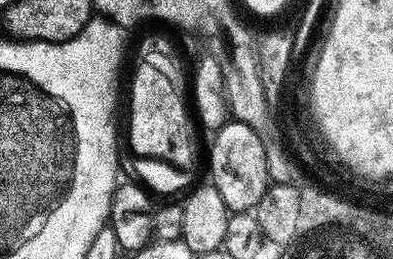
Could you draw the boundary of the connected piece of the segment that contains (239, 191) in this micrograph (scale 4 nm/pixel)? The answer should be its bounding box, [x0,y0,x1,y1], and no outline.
[208,118,270,213]

